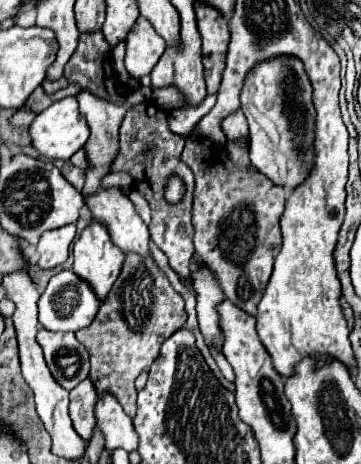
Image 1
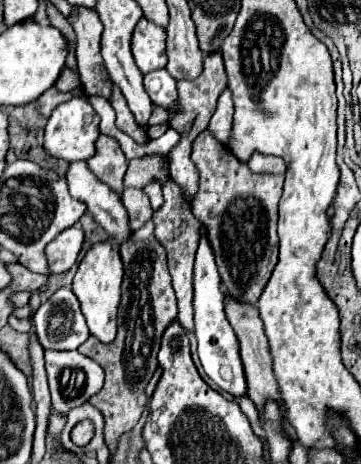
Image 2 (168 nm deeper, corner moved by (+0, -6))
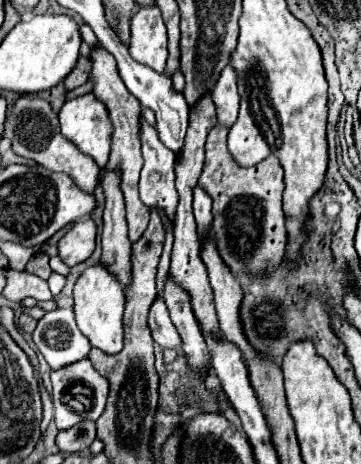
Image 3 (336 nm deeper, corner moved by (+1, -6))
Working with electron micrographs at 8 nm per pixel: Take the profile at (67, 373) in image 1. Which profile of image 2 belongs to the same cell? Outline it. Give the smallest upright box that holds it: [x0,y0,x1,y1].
[45,350,103,414]

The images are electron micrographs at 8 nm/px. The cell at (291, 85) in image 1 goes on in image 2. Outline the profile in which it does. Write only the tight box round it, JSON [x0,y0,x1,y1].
[247,152,287,174]

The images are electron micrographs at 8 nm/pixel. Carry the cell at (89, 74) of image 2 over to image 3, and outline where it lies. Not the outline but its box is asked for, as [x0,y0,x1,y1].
[90,48,150,242]

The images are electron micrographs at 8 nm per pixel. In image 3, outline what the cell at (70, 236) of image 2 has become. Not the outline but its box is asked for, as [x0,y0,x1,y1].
[58,218,96,266]

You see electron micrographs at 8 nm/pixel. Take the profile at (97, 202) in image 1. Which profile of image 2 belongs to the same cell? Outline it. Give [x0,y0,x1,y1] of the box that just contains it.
[67,162,133,244]

